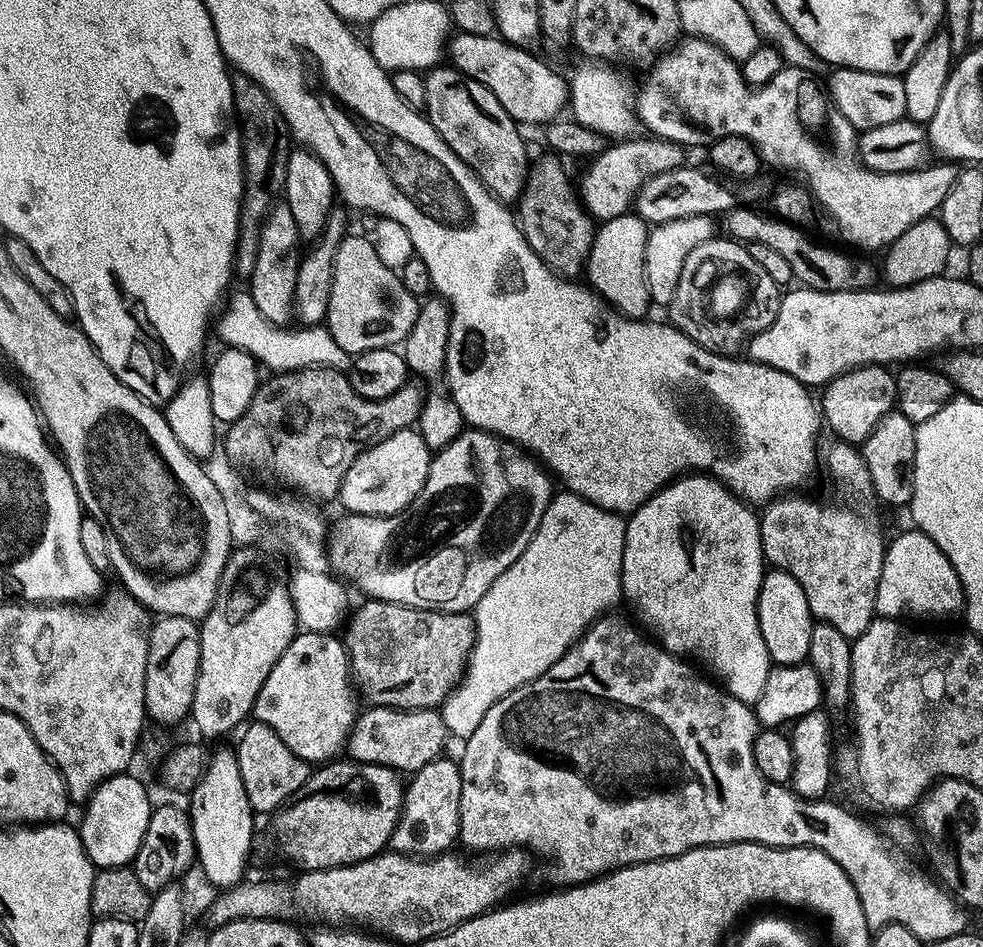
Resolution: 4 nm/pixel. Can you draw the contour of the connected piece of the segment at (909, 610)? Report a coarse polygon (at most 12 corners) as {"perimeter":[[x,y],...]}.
{"perimeter":[[924,532],[887,541],[876,611],[952,616],[964,587]]}

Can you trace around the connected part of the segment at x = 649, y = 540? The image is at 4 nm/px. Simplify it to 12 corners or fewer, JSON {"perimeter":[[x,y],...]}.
{"perimeter":[[681,475],[627,517],[623,599],[749,706],[760,516]]}

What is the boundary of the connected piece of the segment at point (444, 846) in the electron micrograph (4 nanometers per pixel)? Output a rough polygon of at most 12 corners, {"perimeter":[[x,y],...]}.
{"perimeter":[[437,758],[407,781],[390,841],[421,858],[460,835],[462,778]]}

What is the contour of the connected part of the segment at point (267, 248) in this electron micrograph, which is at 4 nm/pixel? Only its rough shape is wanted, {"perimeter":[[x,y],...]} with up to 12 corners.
{"perimeter":[[273,204],[250,281],[274,325],[293,319],[302,239],[290,206]]}

